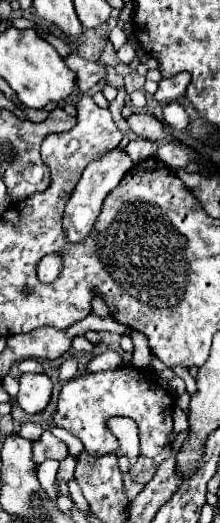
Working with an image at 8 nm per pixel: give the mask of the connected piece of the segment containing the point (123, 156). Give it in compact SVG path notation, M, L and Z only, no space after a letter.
M113 148L113 150L105 152L103 156L99 156L97 160L87 164L87 168L83 170L81 180L77 182L71 198L67 200L65 214L63 214L63 230L65 230L69 242L81 242L89 234L91 226L95 224L95 218L99 216L99 210L101 210L101 204L103 204L105 196L127 174L127 170L131 170L131 166L133 166L133 162L127 156L125 148Z

